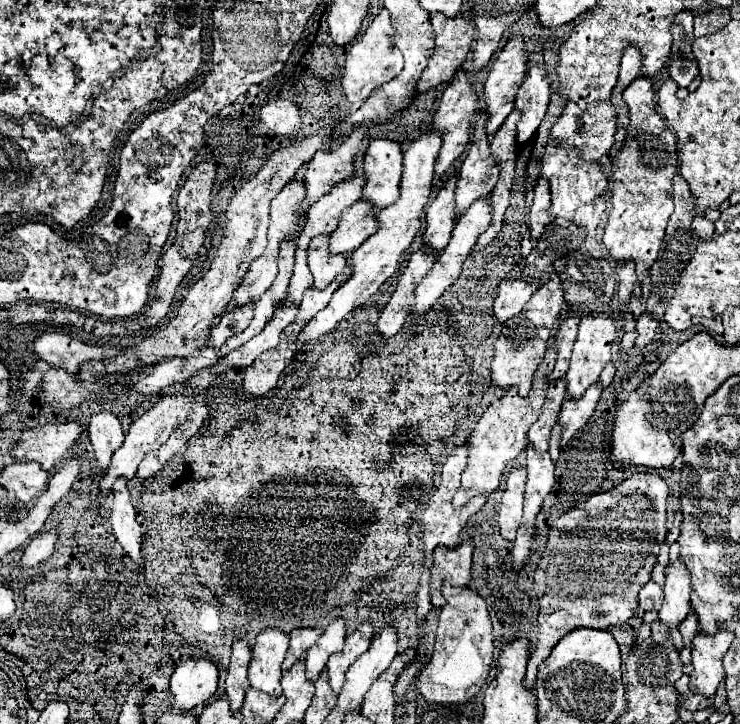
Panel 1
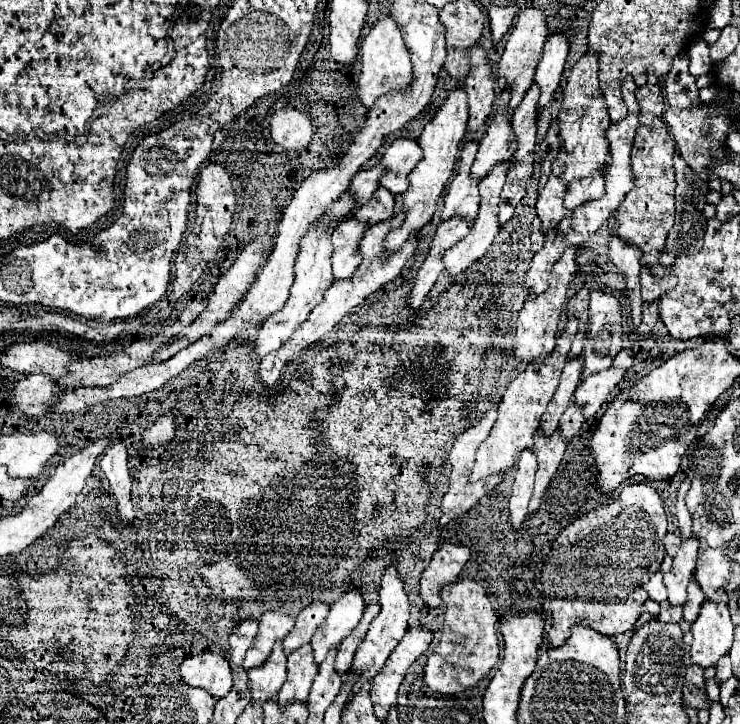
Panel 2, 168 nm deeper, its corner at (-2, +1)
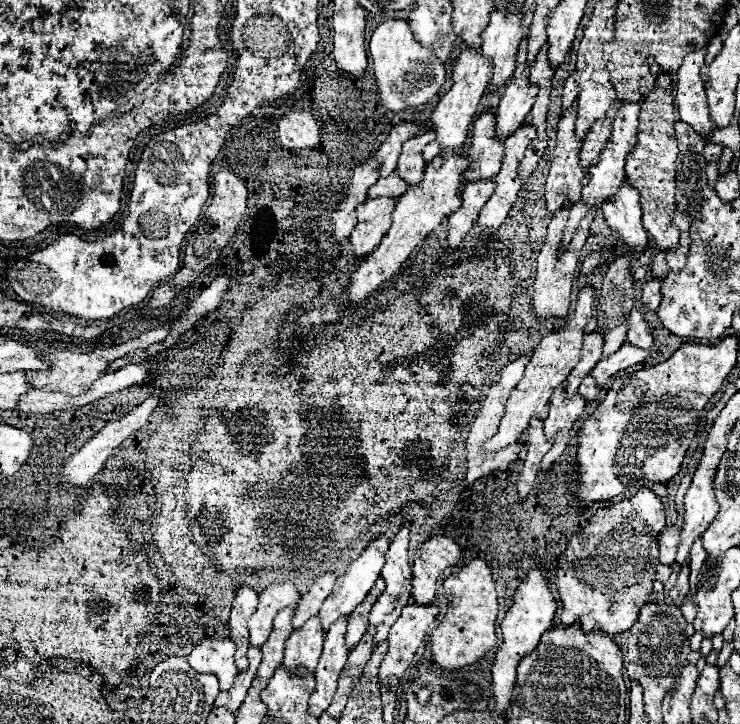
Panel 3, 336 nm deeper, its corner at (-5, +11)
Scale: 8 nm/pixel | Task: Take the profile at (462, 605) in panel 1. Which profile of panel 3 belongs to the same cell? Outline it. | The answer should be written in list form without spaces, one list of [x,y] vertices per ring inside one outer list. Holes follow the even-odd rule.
[[[474,559],[458,573],[446,577],[444,589],[448,597],[448,613],[432,633],[432,651],[434,661],[442,669],[452,671],[478,661],[496,645],[494,623],[498,613],[498,601],[496,601],[494,579],[484,559]]]

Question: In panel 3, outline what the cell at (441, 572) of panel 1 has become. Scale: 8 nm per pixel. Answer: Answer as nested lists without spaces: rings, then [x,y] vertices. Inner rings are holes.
[[[430,537],[416,549],[412,565],[412,599],[420,605],[428,605],[436,593],[438,575],[456,565],[460,559],[460,547],[448,537]]]

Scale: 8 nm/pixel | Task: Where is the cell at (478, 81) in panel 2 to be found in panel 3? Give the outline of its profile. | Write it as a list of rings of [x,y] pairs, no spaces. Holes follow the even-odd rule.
[[[496,9],[490,13],[490,25],[482,33],[482,53],[494,59],[494,75],[488,91],[502,87],[516,67],[518,43],[526,37],[532,21],[532,9]]]

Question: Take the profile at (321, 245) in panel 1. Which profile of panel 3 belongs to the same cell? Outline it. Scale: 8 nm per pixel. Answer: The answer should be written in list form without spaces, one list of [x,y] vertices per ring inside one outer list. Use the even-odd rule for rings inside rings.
[[[378,197],[378,199],[368,199],[356,209],[358,223],[350,235],[354,255],[366,257],[380,245],[384,233],[388,233],[392,225],[390,215],[392,215],[392,209],[396,207],[396,201],[398,199],[392,199],[392,197]]]

